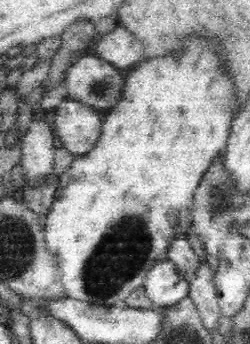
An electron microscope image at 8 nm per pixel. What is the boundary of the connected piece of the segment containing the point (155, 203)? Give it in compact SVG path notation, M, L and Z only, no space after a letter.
M190 47L187 49L190 53L186 59L152 59L152 61L141 61L138 68L127 77L127 86L124 87L124 94L119 103L112 107L112 111L104 117L104 123L101 123L101 134L96 138L94 145L83 154L77 154L72 162L60 175L56 175L54 193L43 215L43 238L46 252L54 258L57 263L56 272L59 274L59 286L62 295L84 302L94 307L112 307L123 305L132 291L143 287L147 271L151 269L152 264L158 259L159 255L167 253L168 249L175 243L180 235L190 229L193 222L193 213L195 210L195 189L200 185L200 181L205 172L218 157L220 150L225 146L230 119L228 117L229 103L232 98L228 98L227 79L223 76L217 77L215 71L211 71L213 59L208 59L205 49L200 47Z

